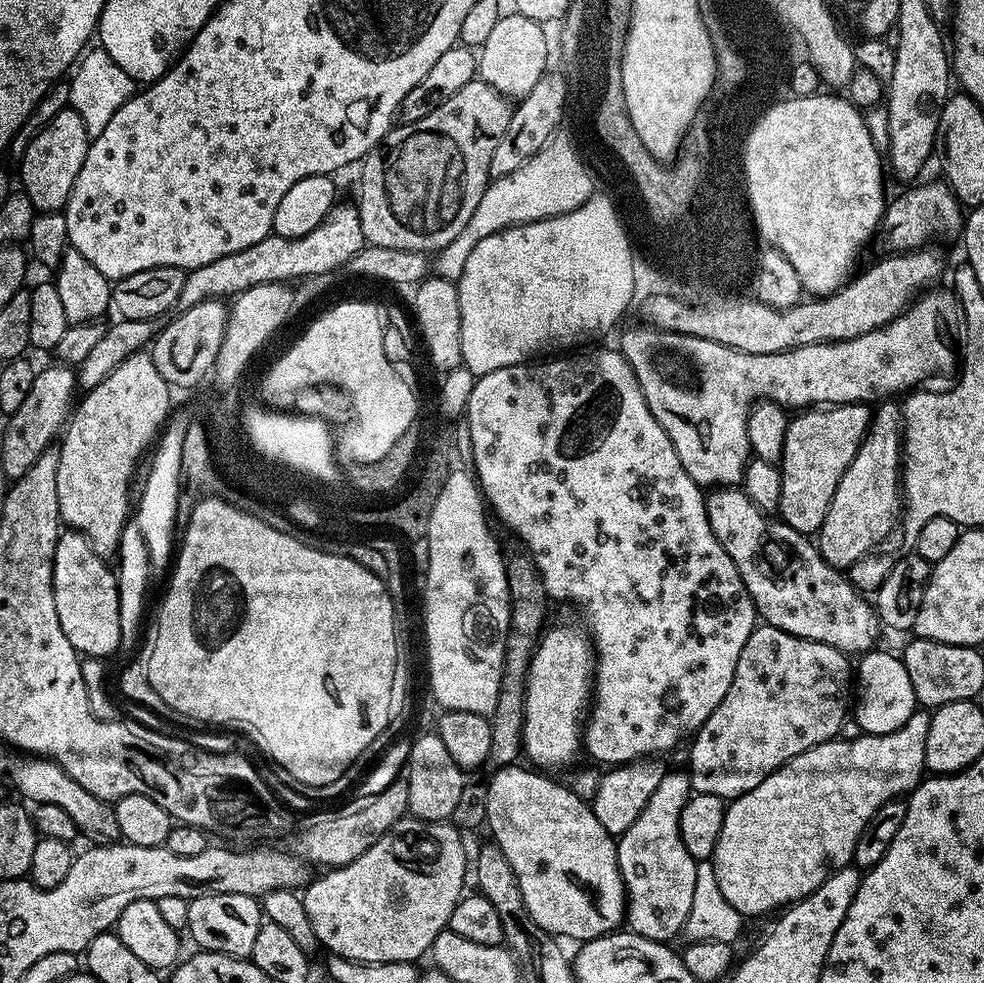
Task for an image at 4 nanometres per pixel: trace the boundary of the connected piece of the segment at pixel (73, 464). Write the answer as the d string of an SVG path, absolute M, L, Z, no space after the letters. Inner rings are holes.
M141 350L130 354L98 386L87 389L79 397L58 444L58 510L60 519L73 532L81 532L99 556L112 558L122 538L123 528L130 520L128 487L136 472L140 455L153 447L170 416L173 389L158 374L151 355Z

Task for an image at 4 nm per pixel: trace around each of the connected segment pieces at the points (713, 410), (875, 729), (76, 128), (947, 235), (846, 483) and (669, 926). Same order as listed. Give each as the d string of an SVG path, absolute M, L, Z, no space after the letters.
M936 286L913 300L889 324L849 340L798 346L774 354L746 354L706 338L667 332L664 328L644 323L637 328L626 329L620 336L618 348L632 365L646 398L646 406L662 430L666 430L686 474L690 474L690 478L701 486L736 486L743 481L744 468L750 459L746 422L748 411L757 400L773 400L785 410L807 410L813 406L833 404L871 405L872 400L884 402L896 398L896 395L908 394L935 372L946 372L951 368L956 356L952 353L948 335L955 320L958 320L955 295Z
M873 650L859 657L860 665L854 668L854 717L864 734L881 736L898 730L918 710L914 686L910 683L910 674L906 674L906 666L899 655L892 652Z
M72 107L63 108L34 139L26 146L23 156L19 157L22 190L36 207L37 213L59 212L74 190L74 178L86 162L90 137L82 117Z
M939 182L939 184L920 184L920 185L919 184L920 183L917 183L915 186L912 186L912 187L917 186L917 188L912 188L909 190L909 192L902 193L901 196L898 197L897 200L893 202L893 204L891 201L891 203L889 203L887 207L885 207L884 209L884 217L880 219L880 226L878 229L878 241L880 240L880 244L882 247L888 248L884 250L887 250L889 253L899 254L902 252L910 252L917 248L922 248L931 245L933 242L936 242L932 240L952 240L955 238L955 236L957 239L957 237L959 237L961 233L963 233L964 221L966 219L966 216L965 213L962 211L962 205L960 201L956 199L956 196L952 193L952 189L948 186L948 184L944 182Z
M884 402L879 405L872 413L872 420L868 423L868 432L864 435L864 441L858 446L858 450L854 454L854 458L850 462L850 466L846 466L846 474L842 474L842 482L838 482L838 490L834 490L834 498L830 502L830 510L826 510L826 518L823 526L820 527L818 533L818 547L822 558L830 566L841 570L851 568L854 562L858 562L862 557L868 555L869 552L879 549L880 544L892 531L897 531L898 521L902 516L902 408L896 402Z
M665 771L662 782L654 789L650 802L642 806L642 814L634 818L630 830L626 830L616 840L616 857L620 867L620 876L624 880L626 897L626 924L631 931L642 938L672 942L684 931L684 923L690 914L690 906L694 902L694 882L696 881L697 861L686 850L680 833L680 819L686 802L694 795L692 778L687 771Z

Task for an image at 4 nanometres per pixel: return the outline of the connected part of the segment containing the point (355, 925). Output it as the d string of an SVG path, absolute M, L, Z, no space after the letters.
M405 818L393 831L378 838L362 858L354 858L354 862L346 866L325 871L325 876L317 875L302 892L317 941L323 947L325 944L331 955L344 956L358 963L418 961L423 952L425 955L431 949L434 938L447 929L454 906L465 895L464 879L470 876L470 856L464 853L460 836L461 829L451 822Z

